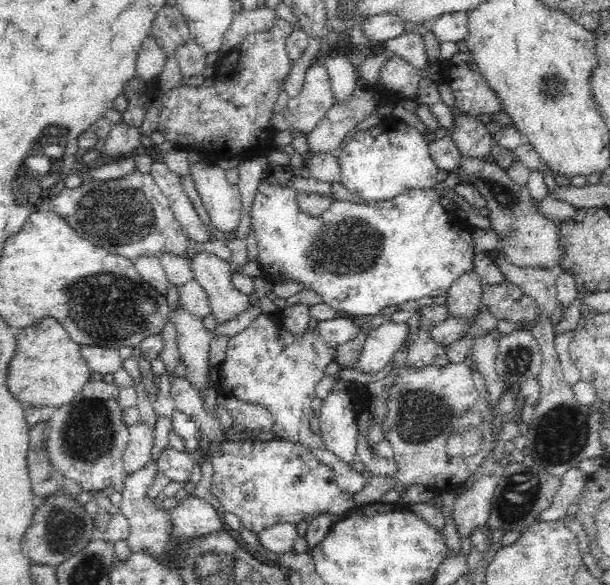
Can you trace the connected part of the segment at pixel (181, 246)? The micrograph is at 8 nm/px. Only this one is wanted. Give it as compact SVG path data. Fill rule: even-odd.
M137 170L119 180L89 179L89 181L91 181L89 184L83 183L83 186L79 186L79 188L65 188L58 195L53 195L46 202L48 210L63 218L82 238L89 238L90 243L102 247L105 251L122 255L131 262L135 262L141 255L143 257L153 255L159 258L165 252L181 256L188 260L189 264L194 262L194 257L189 257L187 254L191 244L190 239L175 219L167 198L162 194L150 174L143 174Z

